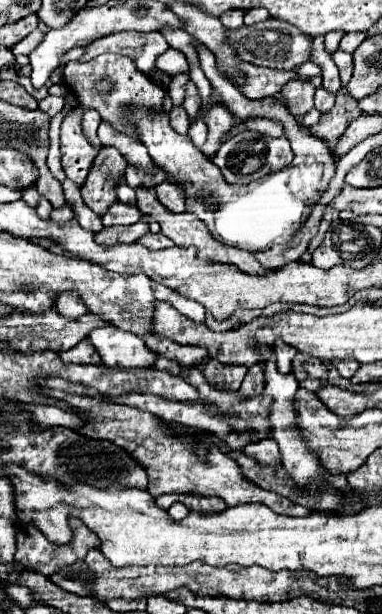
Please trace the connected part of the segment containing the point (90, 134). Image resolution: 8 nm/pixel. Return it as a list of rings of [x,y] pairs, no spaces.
[[[86,109],[86,113],[82,115],[82,131],[84,131],[86,139],[90,141],[90,145],[94,145],[94,147],[102,147],[98,135],[96,135],[96,131],[98,131],[98,117],[100,115],[94,109]]]

